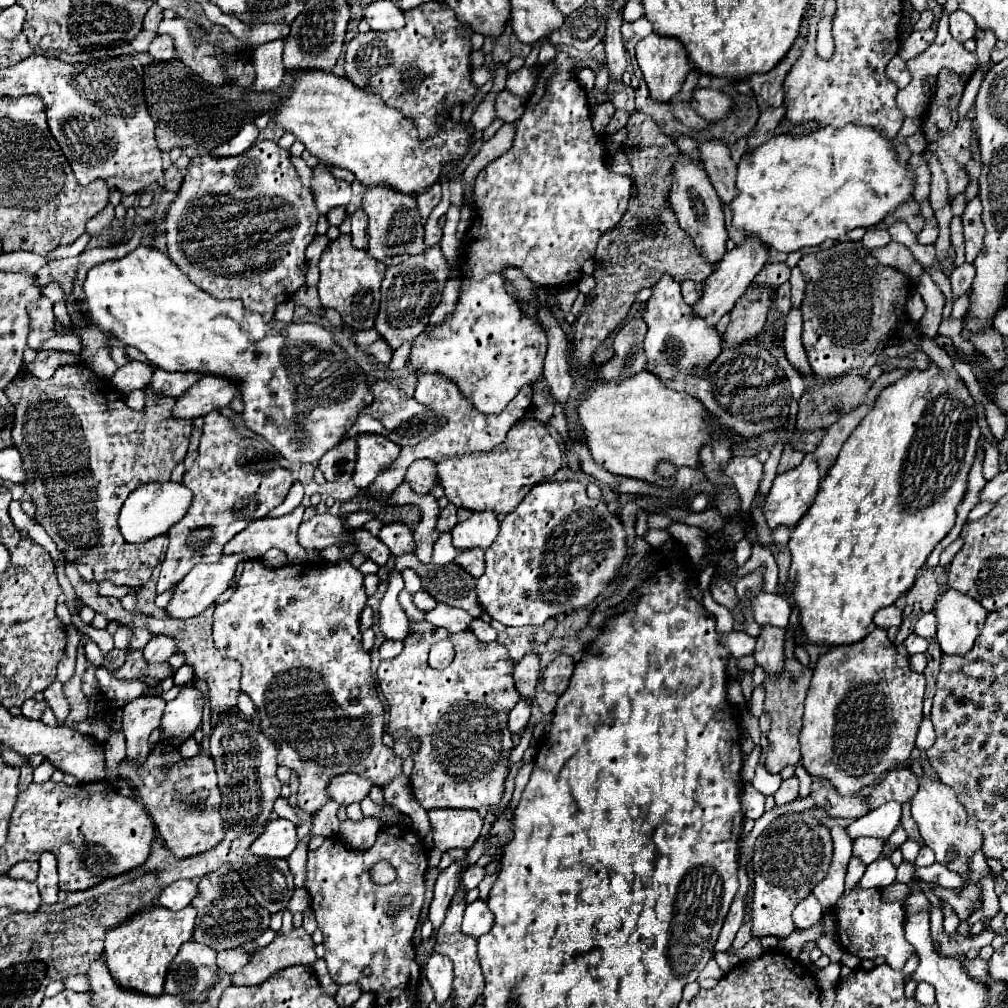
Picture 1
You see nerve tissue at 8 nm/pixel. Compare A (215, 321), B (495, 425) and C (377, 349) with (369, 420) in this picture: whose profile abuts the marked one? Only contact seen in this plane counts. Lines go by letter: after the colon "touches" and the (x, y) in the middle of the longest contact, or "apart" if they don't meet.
A: touches (363, 408)
B: touches (434, 432)
C: apart

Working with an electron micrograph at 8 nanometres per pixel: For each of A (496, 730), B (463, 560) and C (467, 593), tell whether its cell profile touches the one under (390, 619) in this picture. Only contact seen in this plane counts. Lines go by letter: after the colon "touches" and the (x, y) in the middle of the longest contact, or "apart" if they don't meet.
A: touches (408, 632)
B: apart
C: touches (395, 567)

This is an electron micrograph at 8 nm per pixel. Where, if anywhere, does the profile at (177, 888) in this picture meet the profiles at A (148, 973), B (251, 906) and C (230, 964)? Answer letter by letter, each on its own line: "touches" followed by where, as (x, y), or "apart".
A: touches (171, 909)
B: touches (198, 892)
C: apart

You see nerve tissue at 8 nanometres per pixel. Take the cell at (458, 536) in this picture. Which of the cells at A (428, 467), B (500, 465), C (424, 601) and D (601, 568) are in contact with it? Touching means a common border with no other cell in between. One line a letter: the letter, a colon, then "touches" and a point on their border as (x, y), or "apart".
A: apart
B: touches (485, 511)
C: apart
D: touches (495, 538)

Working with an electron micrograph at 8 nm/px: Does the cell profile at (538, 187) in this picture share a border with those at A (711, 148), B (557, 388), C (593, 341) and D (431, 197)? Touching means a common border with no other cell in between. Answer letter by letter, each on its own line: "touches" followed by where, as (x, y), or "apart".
A: apart
B: touches (537, 311)
C: touches (612, 228)
D: apart

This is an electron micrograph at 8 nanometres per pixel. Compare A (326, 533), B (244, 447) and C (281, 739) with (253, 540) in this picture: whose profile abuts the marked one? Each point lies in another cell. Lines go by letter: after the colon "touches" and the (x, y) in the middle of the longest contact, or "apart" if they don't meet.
A: touches (301, 545)
B: touches (242, 530)
C: touches (297, 563)

